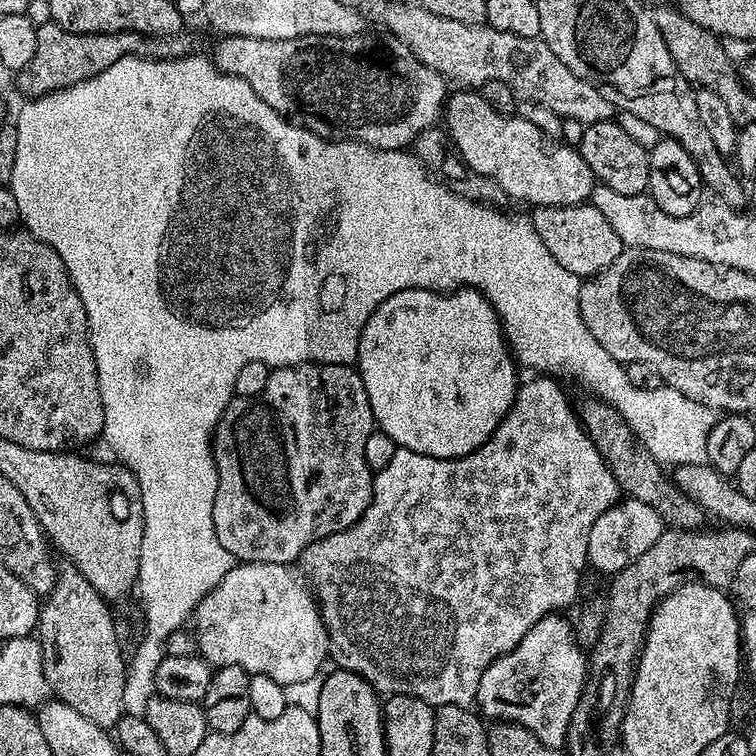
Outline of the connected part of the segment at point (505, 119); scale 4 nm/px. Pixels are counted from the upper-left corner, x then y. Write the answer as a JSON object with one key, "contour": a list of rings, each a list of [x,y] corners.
{"contour":[[[456,90],[447,97],[444,111],[442,113],[443,123],[446,131],[452,137],[453,144],[456,145],[457,152],[464,159],[468,167],[473,168],[478,174],[492,176],[498,186],[513,201],[521,200],[527,206],[543,206],[546,208],[557,208],[558,206],[570,206],[571,204],[583,204],[592,195],[592,189],[596,187],[598,181],[593,176],[590,166],[582,158],[582,154],[575,147],[563,142],[557,142],[546,138],[538,126],[533,126],[531,122],[526,122],[518,115],[507,116],[498,114],[482,98],[476,90]]]}

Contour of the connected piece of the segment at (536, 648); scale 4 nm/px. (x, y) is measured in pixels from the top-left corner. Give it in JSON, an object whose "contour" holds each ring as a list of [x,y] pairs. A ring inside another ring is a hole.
{"contour":[[[560,614],[543,616],[537,624],[530,626],[526,638],[522,638],[522,642],[518,642],[518,646],[514,646],[514,650],[502,654],[494,662],[490,662],[490,666],[486,666],[486,671],[482,673],[482,682],[478,682],[474,701],[475,707],[489,721],[522,726],[526,730],[530,730],[530,734],[542,738],[542,742],[546,742],[546,746],[555,748],[565,747],[570,718],[574,718],[574,710],[578,706],[581,694],[584,693],[584,686],[590,675],[589,657],[586,655],[585,649],[578,643],[573,625],[569,621],[567,624],[563,620],[564,618]]]}

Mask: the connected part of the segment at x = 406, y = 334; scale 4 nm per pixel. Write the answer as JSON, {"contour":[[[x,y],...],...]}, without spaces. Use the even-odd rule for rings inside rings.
{"contour":[[[407,288],[382,302],[366,322],[358,342],[358,354],[355,367],[366,386],[366,398],[370,398],[370,410],[375,427],[390,434],[397,446],[426,454],[430,458],[458,458],[481,448],[494,434],[494,430],[504,420],[504,415],[512,409],[516,397],[518,365],[508,350],[508,341],[500,327],[500,317],[490,306],[490,302],[481,292],[474,288],[458,288],[450,292],[431,292],[421,288]]]}

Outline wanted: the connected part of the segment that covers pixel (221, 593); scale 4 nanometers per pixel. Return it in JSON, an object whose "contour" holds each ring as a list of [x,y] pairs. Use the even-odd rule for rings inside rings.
{"contour":[[[258,562],[237,563],[210,590],[197,606],[194,613],[196,624],[195,651],[216,668],[222,666],[242,666],[249,674],[266,674],[274,682],[285,685],[305,681],[321,675],[324,660],[329,659],[328,631],[320,617],[320,605],[309,585],[298,575],[295,567],[287,564],[267,564]]]}

